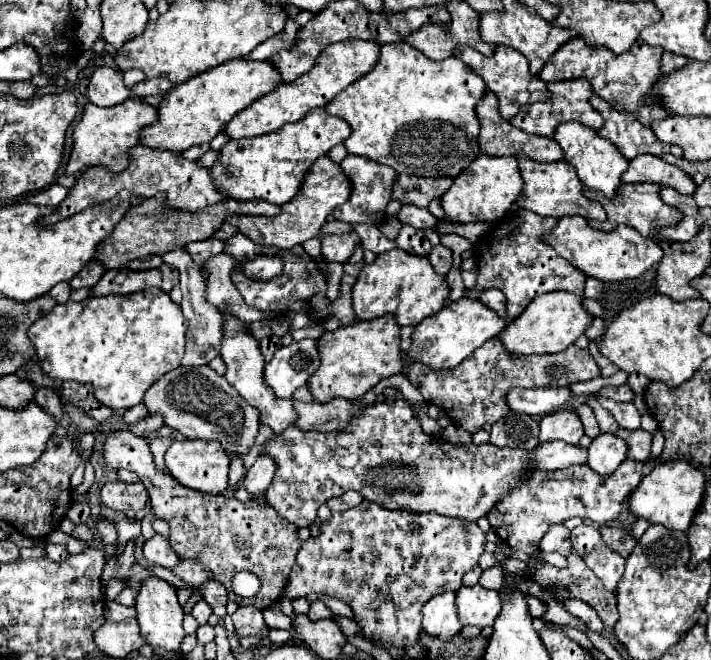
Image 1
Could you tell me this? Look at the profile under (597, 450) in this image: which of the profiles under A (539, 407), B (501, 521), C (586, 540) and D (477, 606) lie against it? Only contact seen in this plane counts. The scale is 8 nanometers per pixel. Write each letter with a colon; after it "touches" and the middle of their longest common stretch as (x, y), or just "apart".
A: apart
B: touches (606, 474)
C: apart
D: apart

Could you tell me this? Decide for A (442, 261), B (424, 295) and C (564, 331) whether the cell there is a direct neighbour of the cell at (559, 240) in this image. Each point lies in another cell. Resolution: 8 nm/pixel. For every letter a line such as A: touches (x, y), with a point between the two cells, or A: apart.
A: apart
B: apart
C: apart

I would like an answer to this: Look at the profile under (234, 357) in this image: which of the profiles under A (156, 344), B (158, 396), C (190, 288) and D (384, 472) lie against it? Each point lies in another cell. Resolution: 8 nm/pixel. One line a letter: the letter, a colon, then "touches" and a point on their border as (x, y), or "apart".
A: apart
B: touches (244, 398)
C: touches (222, 336)
D: touches (284, 430)

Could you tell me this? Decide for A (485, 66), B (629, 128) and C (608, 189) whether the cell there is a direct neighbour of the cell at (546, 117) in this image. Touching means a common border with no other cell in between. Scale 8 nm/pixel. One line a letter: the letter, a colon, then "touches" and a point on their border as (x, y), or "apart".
A: touches (534, 102)
B: touches (596, 111)
C: touches (577, 122)

